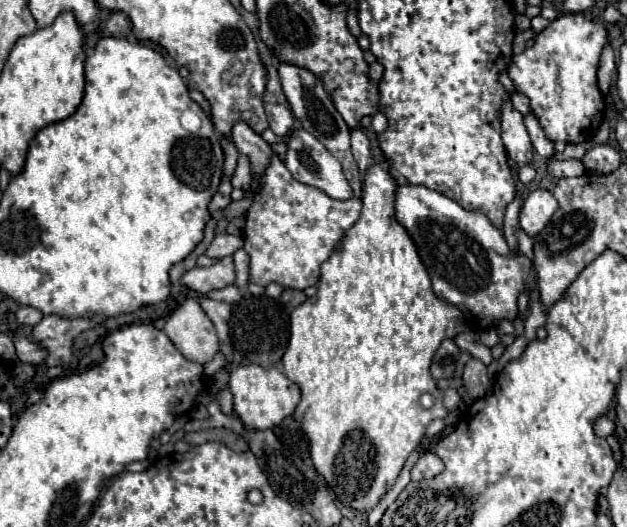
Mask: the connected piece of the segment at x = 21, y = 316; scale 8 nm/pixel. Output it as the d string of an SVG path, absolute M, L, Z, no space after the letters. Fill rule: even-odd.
M20 306L16 312L16 322L18 324L26 324L26 326L34 326L42 320L42 314L36 308L30 306Z

